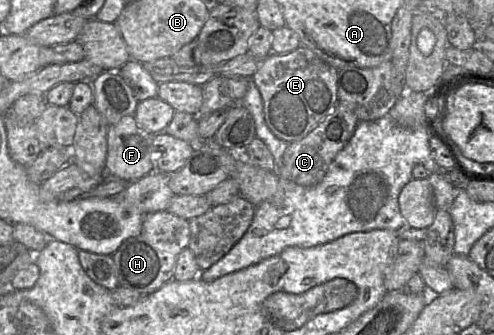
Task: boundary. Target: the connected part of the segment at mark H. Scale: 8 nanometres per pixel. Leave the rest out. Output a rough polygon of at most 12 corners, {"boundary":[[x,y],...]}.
{"boundary":[[145,215],[112,254],[118,284],[149,295],[173,280],[189,220]]}

